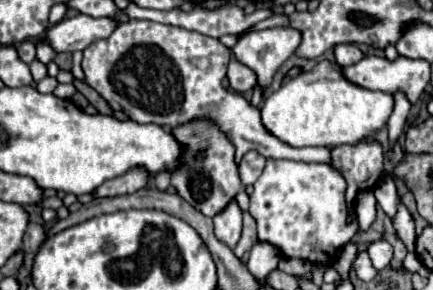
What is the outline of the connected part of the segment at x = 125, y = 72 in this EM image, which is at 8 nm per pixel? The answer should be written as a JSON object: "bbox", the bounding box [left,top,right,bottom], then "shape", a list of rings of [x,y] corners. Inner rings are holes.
{"bbox":[82,20,330,164],"shape":[[[128,20],[118,24],[108,38],[84,50],[82,70],[86,84],[92,86],[112,110],[122,110],[134,122],[178,128],[192,120],[214,120],[236,148],[236,164],[240,164],[242,156],[250,150],[260,152],[264,158],[330,164],[328,148],[292,148],[272,138],[272,134],[260,126],[260,110],[242,94],[222,86],[228,62],[230,50],[216,38],[150,20]]]}

